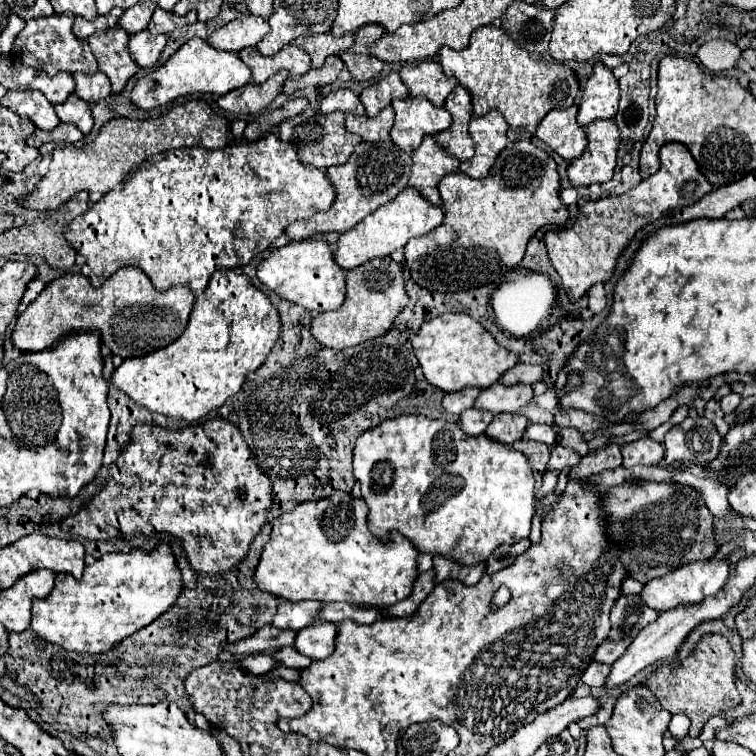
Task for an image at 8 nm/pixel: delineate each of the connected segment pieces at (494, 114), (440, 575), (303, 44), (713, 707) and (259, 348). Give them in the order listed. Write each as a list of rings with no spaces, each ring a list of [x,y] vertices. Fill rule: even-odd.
[[[488,111],[482,117],[472,117],[470,135],[474,139],[476,155],[470,161],[460,163],[460,171],[474,179],[486,177],[498,153],[506,145],[506,131],[508,123],[498,111]]]
[[[434,557],[432,559],[432,569],[434,569],[434,583],[442,583],[446,579],[454,579],[454,569],[458,569],[458,563],[454,563],[452,559],[444,559],[444,557]]]
[[[322,33],[322,35],[312,35],[312,37],[298,37],[294,43],[312,57],[314,67],[322,67],[328,55],[336,55],[344,49],[350,49],[354,45],[354,35],[346,33],[342,37],[334,37],[330,33]]]
[[[706,635],[686,661],[656,667],[656,671],[648,677],[648,687],[666,711],[686,715],[690,719],[688,735],[698,737],[710,717],[740,705],[740,693],[734,685],[734,669],[736,655],[728,639],[722,635]]]
[[[220,269],[206,291],[196,297],[186,331],[162,351],[124,359],[112,375],[112,383],[154,413],[196,421],[242,389],[246,375],[266,361],[280,337],[280,327],[278,309],[242,271]]]

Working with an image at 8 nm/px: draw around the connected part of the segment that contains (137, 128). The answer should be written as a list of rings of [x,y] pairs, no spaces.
[[[202,99],[172,107],[168,113],[158,115],[154,119],[112,119],[100,129],[100,135],[86,147],[56,147],[50,161],[50,171],[42,177],[34,193],[22,199],[20,203],[32,209],[56,209],[64,205],[70,197],[74,197],[78,191],[108,193],[112,191],[112,187],[122,183],[132,169],[136,169],[142,161],[150,159],[156,153],[180,147],[222,149],[228,145],[228,135],[228,119],[214,113],[210,105]]]

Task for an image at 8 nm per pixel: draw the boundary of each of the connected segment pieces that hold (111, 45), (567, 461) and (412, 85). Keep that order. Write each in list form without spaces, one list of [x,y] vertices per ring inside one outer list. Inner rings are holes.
[[[120,27],[90,35],[88,45],[98,61],[98,69],[110,79],[112,93],[120,93],[128,79],[136,75],[138,65],[128,55],[128,33]]]
[[[556,445],[556,447],[552,449],[552,455],[550,455],[550,461],[548,461],[546,471],[552,471],[552,469],[562,471],[562,469],[574,467],[574,465],[578,465],[578,463],[580,463],[580,455],[578,455],[576,451],[566,449],[566,447],[562,447],[562,445]]]
[[[414,61],[406,63],[400,71],[402,81],[410,89],[412,97],[426,97],[436,107],[444,105],[444,99],[454,91],[458,79],[446,77],[438,61]]]

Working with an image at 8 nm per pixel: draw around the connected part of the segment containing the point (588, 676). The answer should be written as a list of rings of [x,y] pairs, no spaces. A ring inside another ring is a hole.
[[[590,663],[582,675],[582,681],[590,687],[602,687],[604,679],[610,671],[610,665],[600,665],[600,663]]]

